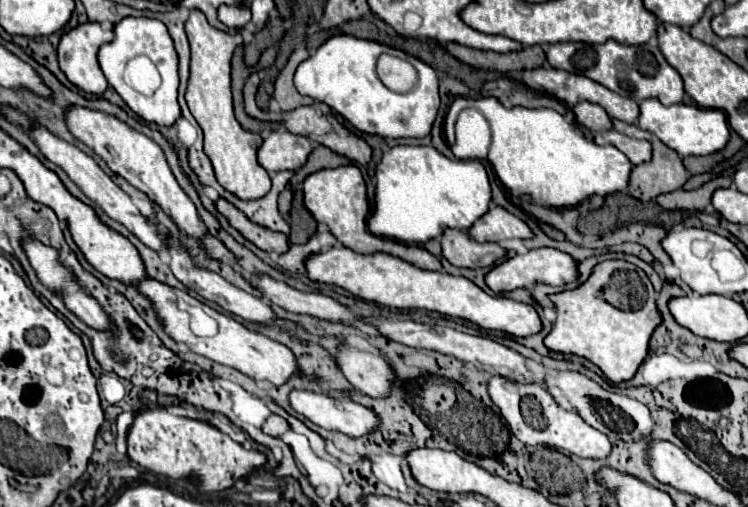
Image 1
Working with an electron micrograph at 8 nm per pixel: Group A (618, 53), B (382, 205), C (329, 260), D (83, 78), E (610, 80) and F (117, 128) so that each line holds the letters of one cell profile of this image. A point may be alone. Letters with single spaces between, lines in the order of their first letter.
A E
B
C
D
F

